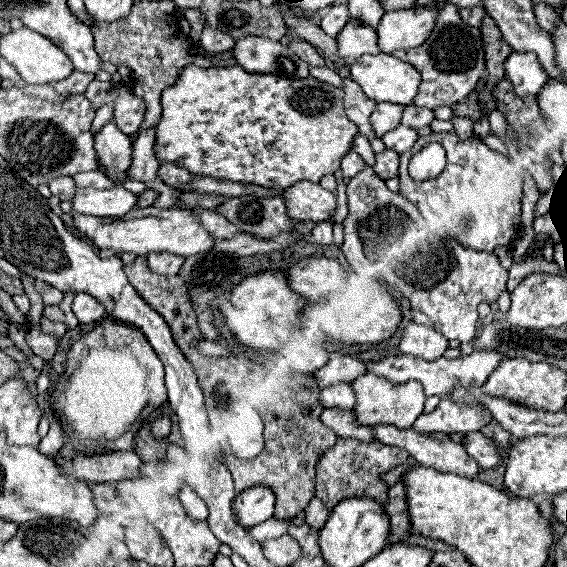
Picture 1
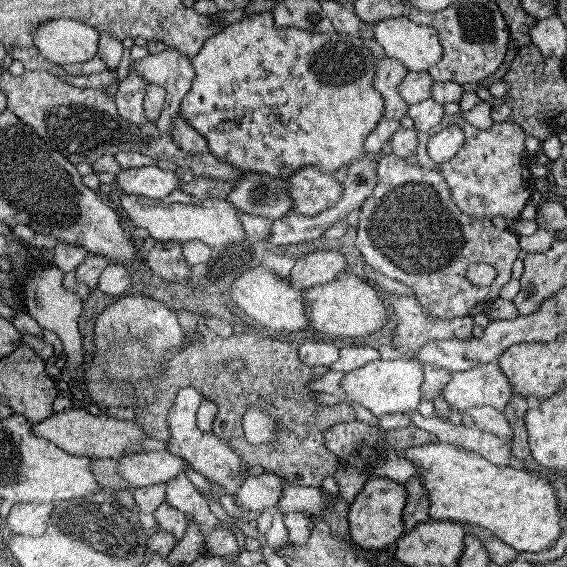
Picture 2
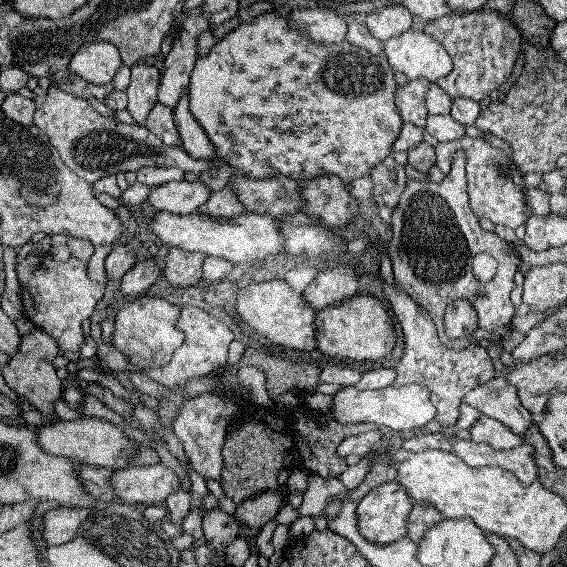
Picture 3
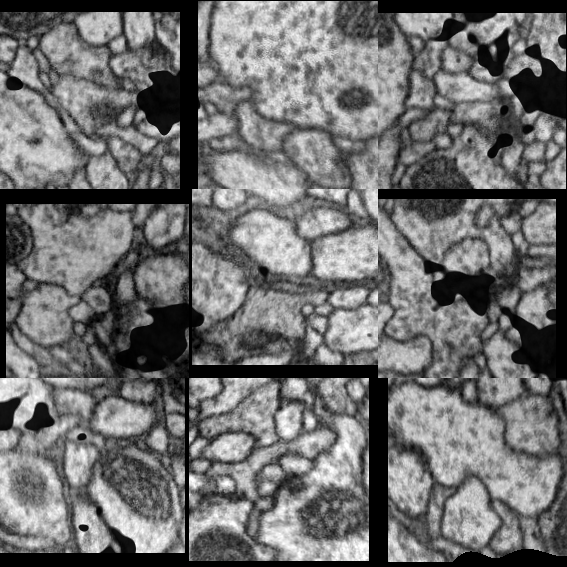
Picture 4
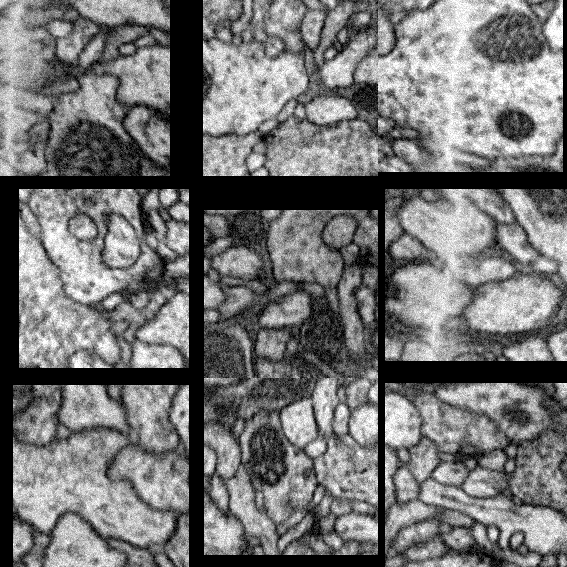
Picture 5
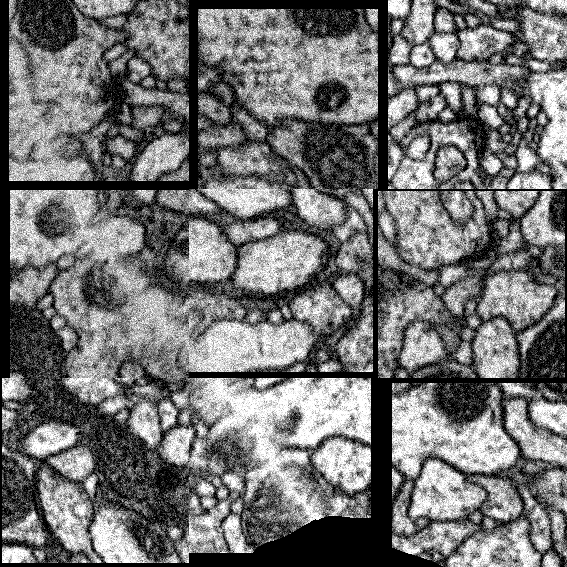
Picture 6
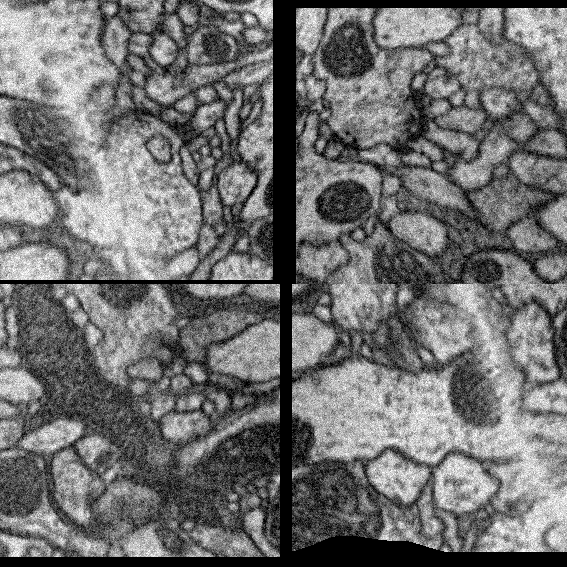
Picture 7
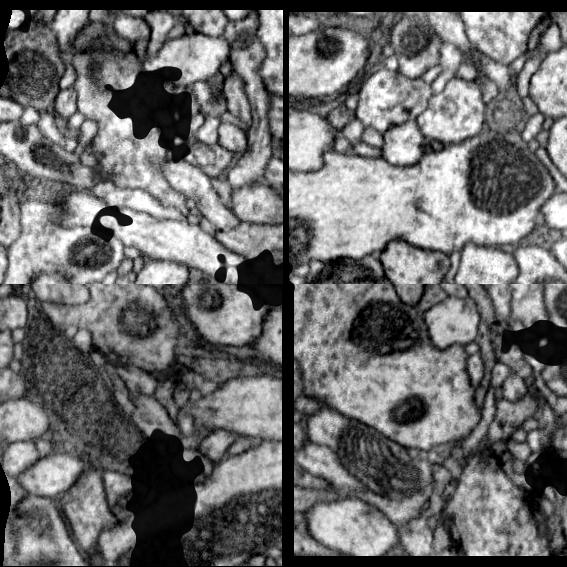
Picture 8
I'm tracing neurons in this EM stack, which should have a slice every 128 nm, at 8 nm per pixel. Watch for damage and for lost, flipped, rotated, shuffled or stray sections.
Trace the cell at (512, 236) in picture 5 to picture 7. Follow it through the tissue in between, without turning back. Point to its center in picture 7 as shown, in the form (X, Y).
(90, 217)

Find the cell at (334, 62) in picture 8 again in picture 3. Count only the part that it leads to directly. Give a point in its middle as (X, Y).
(361, 330)

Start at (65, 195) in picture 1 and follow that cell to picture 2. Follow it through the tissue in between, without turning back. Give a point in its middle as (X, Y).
(108, 163)

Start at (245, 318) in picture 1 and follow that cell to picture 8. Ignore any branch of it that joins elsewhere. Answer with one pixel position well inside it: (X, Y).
(226, 313)

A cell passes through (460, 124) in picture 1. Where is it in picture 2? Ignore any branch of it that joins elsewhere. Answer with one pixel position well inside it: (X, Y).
(479, 117)

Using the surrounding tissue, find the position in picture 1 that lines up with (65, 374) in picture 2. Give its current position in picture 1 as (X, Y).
(51, 394)

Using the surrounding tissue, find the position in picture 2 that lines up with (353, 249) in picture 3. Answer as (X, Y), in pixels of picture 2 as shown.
(324, 243)

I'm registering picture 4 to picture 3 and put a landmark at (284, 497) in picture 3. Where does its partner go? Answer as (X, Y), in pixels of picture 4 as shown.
(284, 437)

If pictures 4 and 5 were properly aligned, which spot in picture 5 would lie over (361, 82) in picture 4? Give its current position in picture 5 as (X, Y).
(510, 107)

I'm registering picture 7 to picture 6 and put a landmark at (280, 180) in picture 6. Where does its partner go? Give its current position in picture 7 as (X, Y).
(11, 166)

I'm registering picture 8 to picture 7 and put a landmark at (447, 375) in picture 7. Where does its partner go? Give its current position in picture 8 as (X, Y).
(463, 163)

